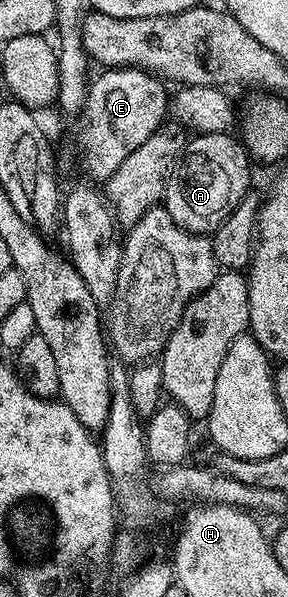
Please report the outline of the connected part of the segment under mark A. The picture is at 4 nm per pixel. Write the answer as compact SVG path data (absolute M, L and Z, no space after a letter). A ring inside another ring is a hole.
M231 132L202 133L193 136L193 141L189 140L185 144L184 152L176 160L176 166L172 168L172 173L168 176L168 186L164 188L162 202L162 208L170 215L170 219L174 219L174 223L178 223L178 227L191 233L211 235L245 200L248 184L252 181L251 167L253 166L250 164L248 150L235 136L234 138L232 136Z

